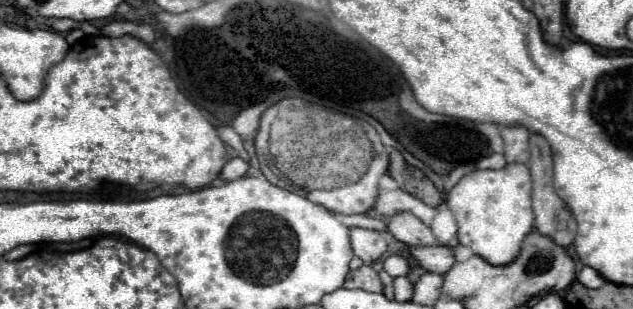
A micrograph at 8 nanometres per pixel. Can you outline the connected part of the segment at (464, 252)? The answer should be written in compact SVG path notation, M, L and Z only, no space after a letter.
M457 225L457 237L455 237L455 241L453 243L449 243L451 247L455 247L456 249L456 263L463 263L463 261L467 261L469 257L473 257L473 255L469 254L469 250L465 245L461 245L459 243L459 225Z

